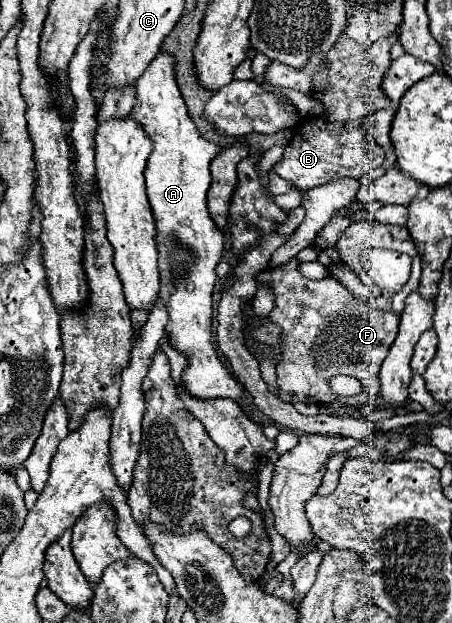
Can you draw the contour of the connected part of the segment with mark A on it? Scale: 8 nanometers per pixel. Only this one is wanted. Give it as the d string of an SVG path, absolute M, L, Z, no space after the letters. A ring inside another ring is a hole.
M159 52L155 56L155 60L149 64L147 72L139 78L137 84L137 100L133 106L133 118L137 122L141 122L145 126L145 132L149 134L149 138L153 140L153 152L147 160L147 168L145 168L145 180L147 180L147 196L157 220L157 242L159 242L159 272L161 272L161 290L159 296L167 300L167 312L169 312L169 324L165 326L165 332L171 340L171 344L183 352L189 360L191 366L185 368L181 382L187 388L187 392L191 396L199 396L199 398L241 398L245 392L245 386L233 378L229 374L229 370L225 368L225 364L219 358L217 346L213 344L213 334L211 334L211 312L213 312L213 304L211 304L211 296L213 296L213 288L217 282L217 274L215 274L215 266L221 260L221 252L223 252L223 234L221 230L215 226L213 218L209 216L207 210L207 190L211 184L211 174L209 174L209 164L211 160L219 154L221 148L217 148L217 144L209 144L205 140L205 136L201 138L201 132L197 132L197 126L193 124L191 116L187 114L187 106L181 98L181 92L177 88L175 82L175 74L173 74L173 56L169 56L167 52ZM169 236L173 236L179 244L185 244L187 248L193 248L197 252L197 264L189 270L187 278L177 282L177 284L169 284L169 264L167 264L167 252L169 252Z

